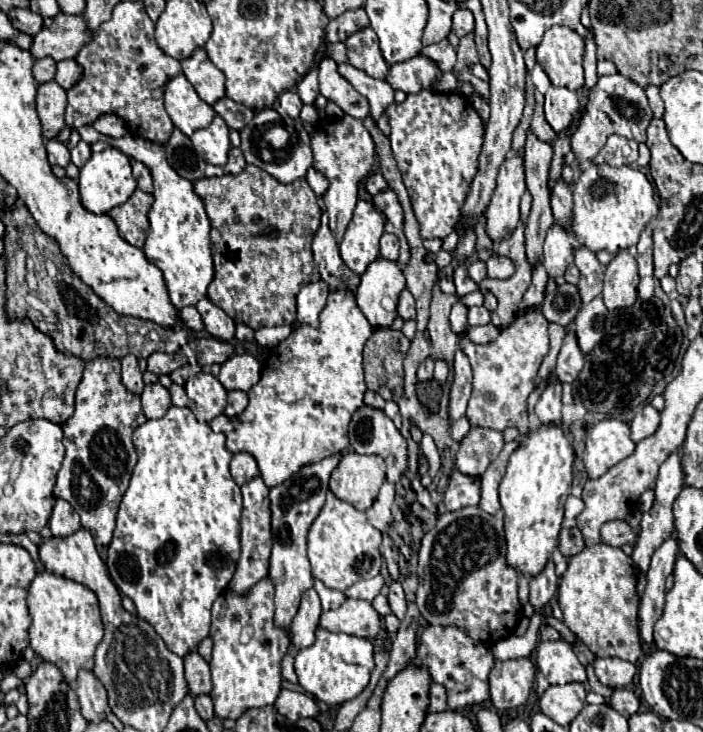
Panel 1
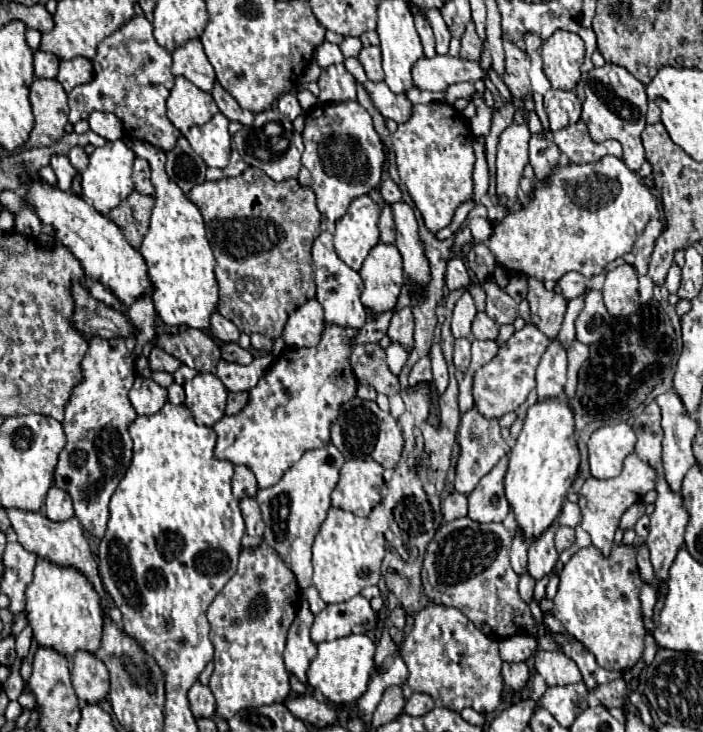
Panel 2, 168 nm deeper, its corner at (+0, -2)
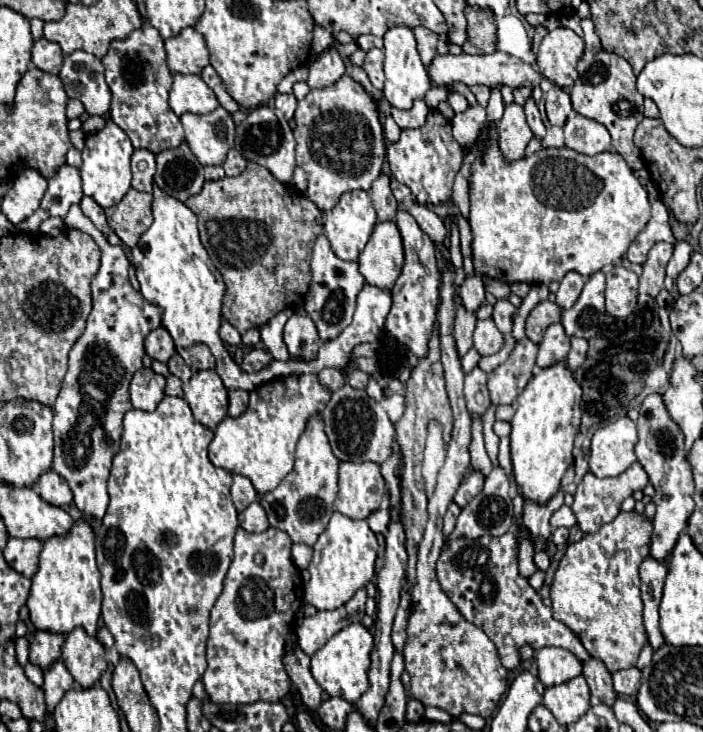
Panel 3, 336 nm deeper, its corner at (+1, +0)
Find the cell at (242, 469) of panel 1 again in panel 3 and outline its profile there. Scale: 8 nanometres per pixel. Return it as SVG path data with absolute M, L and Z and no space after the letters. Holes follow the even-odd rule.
M234 475L234 483L232 483L230 493L232 493L234 507L236 507L238 511L242 511L242 509L248 507L250 503L258 501L258 495L256 495L250 479L244 477L244 475Z

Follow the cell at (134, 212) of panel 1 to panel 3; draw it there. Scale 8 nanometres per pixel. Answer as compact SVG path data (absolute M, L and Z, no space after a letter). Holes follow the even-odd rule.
M130 189L124 199L106 209L108 227L122 239L126 247L134 247L140 235L152 225L152 193L140 193Z

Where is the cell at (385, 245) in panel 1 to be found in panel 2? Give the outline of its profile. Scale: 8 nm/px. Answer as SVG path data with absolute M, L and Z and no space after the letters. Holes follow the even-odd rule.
M383 205L381 209L381 219L379 219L379 231L381 231L381 243L393 245L395 243L395 223L391 217L391 207Z

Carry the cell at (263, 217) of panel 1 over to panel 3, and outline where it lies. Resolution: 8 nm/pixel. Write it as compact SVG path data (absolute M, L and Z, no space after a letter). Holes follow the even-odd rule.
M248 163L248 167L236 175L236 177L224 177L224 179L218 179L218 181L206 181L204 183L204 189L198 193L198 195L192 195L188 201L186 201L186 207L194 211L194 215L198 217L198 229L200 229L200 239L202 239L202 245L204 249L208 251L214 267L222 273L224 277L224 283L226 283L226 295L224 295L224 307L222 307L222 317L234 325L240 333L246 333L248 329L262 329L276 313L280 313L282 309L290 307L290 309L300 309L302 307L302 301L304 301L304 295L310 287L310 281L312 281L312 273L310 273L310 255L312 255L312 243L316 241L316 237L320 237L324 233L324 213L308 199L304 197L302 193L298 193L292 185L284 185L280 183L276 177L272 177L272 173L264 167L260 167L258 163Z

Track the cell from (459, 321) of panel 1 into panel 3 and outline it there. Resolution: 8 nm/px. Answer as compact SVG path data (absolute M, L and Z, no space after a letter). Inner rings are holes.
M494 87L492 89L492 95L490 95L490 101L486 105L486 127L482 131L482 137L480 137L480 143L484 145L484 151L476 155L476 161L470 165L470 189L468 189L468 195L470 195L470 229L472 229L472 263L474 263L474 275L472 277L466 277L466 281L462 283L458 295L462 299L462 303L466 305L468 311L476 311L482 303L484 303L484 293L486 293L486 287L484 287L484 279L496 279L496 281L502 281L502 283L552 283L552 281L560 281L566 273L570 271L578 271L580 275L584 277L590 277L592 273L600 271L604 265L614 265L614 263L620 263L622 255L628 251L630 243L636 239L636 235L646 227L648 219L650 219L650 201L648 201L648 193L644 189L644 185L634 177L632 169L626 165L626 161L618 155L618 153L612 153L612 151L604 151L604 153L598 153L598 155L582 155L582 153L576 153L568 147L560 147L560 149L548 149L548 147L542 147L540 151L532 153L530 157L522 157L518 161L508 161L504 159L500 147L498 147L498 119L502 117L502 111L504 111L504 101L500 97L500 89Z

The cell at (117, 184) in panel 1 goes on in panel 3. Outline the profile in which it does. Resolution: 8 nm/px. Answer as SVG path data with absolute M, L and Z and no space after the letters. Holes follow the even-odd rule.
M108 121L102 131L86 135L86 145L82 149L84 165L80 167L84 195L94 197L96 203L104 209L120 203L120 199L130 189L130 179L132 179L132 175L130 175L130 155L132 155L132 143L130 143L128 135L114 121Z

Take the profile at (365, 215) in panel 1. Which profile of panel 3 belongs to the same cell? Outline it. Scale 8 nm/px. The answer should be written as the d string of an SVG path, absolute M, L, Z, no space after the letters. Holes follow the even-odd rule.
M348 191L340 197L340 201L336 203L336 207L332 211L326 213L326 221L324 221L324 231L326 237L332 245L332 251L346 261L356 261L360 251L364 249L364 245L368 243L372 229L376 225L376 211L372 207L370 195L366 191Z

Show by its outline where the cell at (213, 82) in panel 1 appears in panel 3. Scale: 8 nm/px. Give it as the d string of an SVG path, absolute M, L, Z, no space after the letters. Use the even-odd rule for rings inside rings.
M184 27L178 35L164 41L170 73L200 73L208 65L208 49L194 27Z

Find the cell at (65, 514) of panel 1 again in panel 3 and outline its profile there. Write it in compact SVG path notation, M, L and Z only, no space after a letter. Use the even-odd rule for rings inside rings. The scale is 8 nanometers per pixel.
M46 471L38 479L38 493L44 501L56 507L66 507L72 501L72 491L64 477L60 477L56 471Z

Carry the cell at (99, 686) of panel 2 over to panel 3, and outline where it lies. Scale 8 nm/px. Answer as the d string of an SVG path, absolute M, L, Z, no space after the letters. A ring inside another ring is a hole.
M82 627L66 635L60 657L80 687L92 687L108 667L104 645Z

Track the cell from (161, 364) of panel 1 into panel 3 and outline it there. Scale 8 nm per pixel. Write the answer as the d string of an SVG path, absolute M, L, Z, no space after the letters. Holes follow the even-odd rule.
M158 327L158 329L152 329L148 335L146 335L146 353L152 357L152 359L158 359L162 363L166 363L172 353L176 351L174 347L174 341L170 337L170 333L164 329L164 327Z

